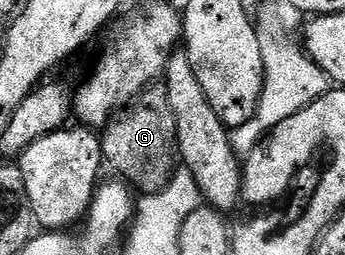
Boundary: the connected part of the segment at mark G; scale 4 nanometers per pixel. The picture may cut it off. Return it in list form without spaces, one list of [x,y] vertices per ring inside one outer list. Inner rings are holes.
[[[152,84],[118,117],[107,123],[101,134],[103,161],[108,167],[112,166],[120,174],[116,175],[136,191],[143,190],[139,192],[144,195],[157,194],[170,185],[177,169],[176,136],[177,120],[173,120],[167,87]]]

